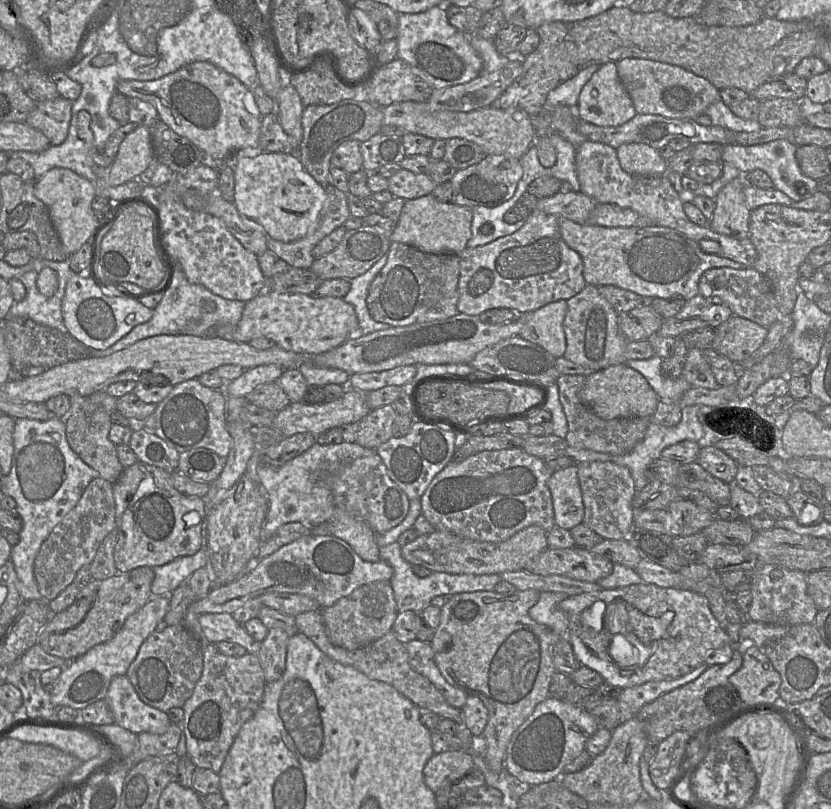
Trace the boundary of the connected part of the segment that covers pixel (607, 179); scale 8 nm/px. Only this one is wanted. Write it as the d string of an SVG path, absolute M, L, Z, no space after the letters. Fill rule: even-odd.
M590 140L582 142L576 149L575 157L577 177L580 183L580 191L593 198L598 204L616 204L623 208L630 208L647 218L652 226L664 226L674 229L686 237L697 241L700 245L702 239L717 241L720 245L720 256L741 263L744 267L752 267L757 259L757 251L749 237L737 239L731 236L716 233L709 226L699 226L692 222L684 212L683 200L674 189L667 175L632 175L626 172L620 165L616 149L613 147Z

